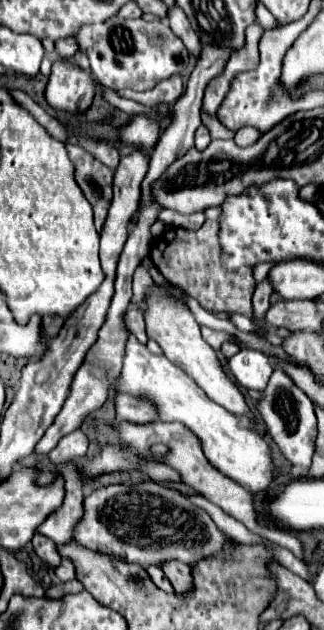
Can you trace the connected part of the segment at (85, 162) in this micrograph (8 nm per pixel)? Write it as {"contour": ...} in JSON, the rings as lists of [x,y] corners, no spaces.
{"contour":[[[66,143],[68,155],[76,167],[76,183],[84,191],[86,199],[94,207],[94,225],[100,233],[110,201],[112,201],[112,169],[100,163],[98,159],[90,157],[90,153],[84,153],[82,147],[76,147],[72,143]]]}

